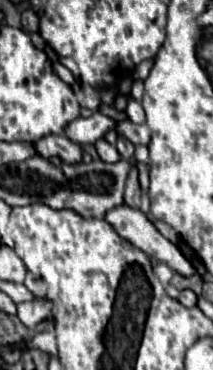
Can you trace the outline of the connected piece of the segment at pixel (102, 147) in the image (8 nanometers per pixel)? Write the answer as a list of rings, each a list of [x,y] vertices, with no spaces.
[[[100,138],[94,146],[96,146],[98,156],[100,156],[104,162],[116,162],[116,160],[120,160],[120,154],[116,152],[116,146],[108,144],[104,138]]]

